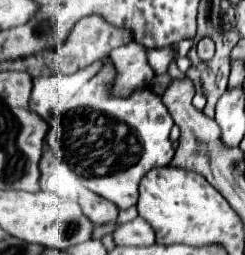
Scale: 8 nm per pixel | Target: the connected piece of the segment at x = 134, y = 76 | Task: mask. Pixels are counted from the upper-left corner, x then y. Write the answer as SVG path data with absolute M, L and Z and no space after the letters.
M138 42L124 44L110 52L110 58L114 62L114 68L118 72L114 90L122 96L130 94L136 88L144 88L154 78L154 72L146 60L144 46Z

